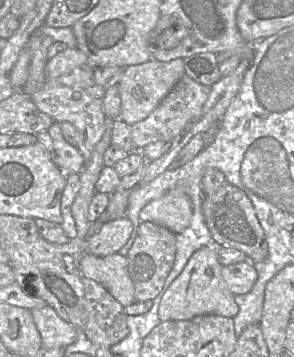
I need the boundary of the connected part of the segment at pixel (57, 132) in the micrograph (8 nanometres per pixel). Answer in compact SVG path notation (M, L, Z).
M53 122L47 130L54 147L54 162L67 174L78 173L85 166L85 160L76 146L69 144L63 137L60 123Z

